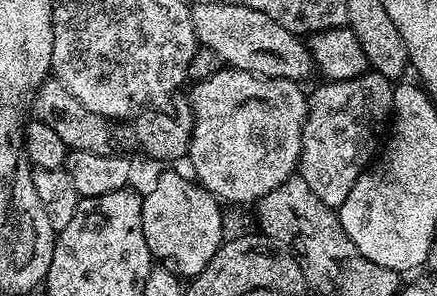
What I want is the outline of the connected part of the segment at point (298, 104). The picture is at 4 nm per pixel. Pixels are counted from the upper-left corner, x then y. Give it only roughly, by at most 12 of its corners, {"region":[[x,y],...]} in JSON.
{"region":[[222,67],[189,93],[192,176],[256,203],[298,172],[306,90]]}

